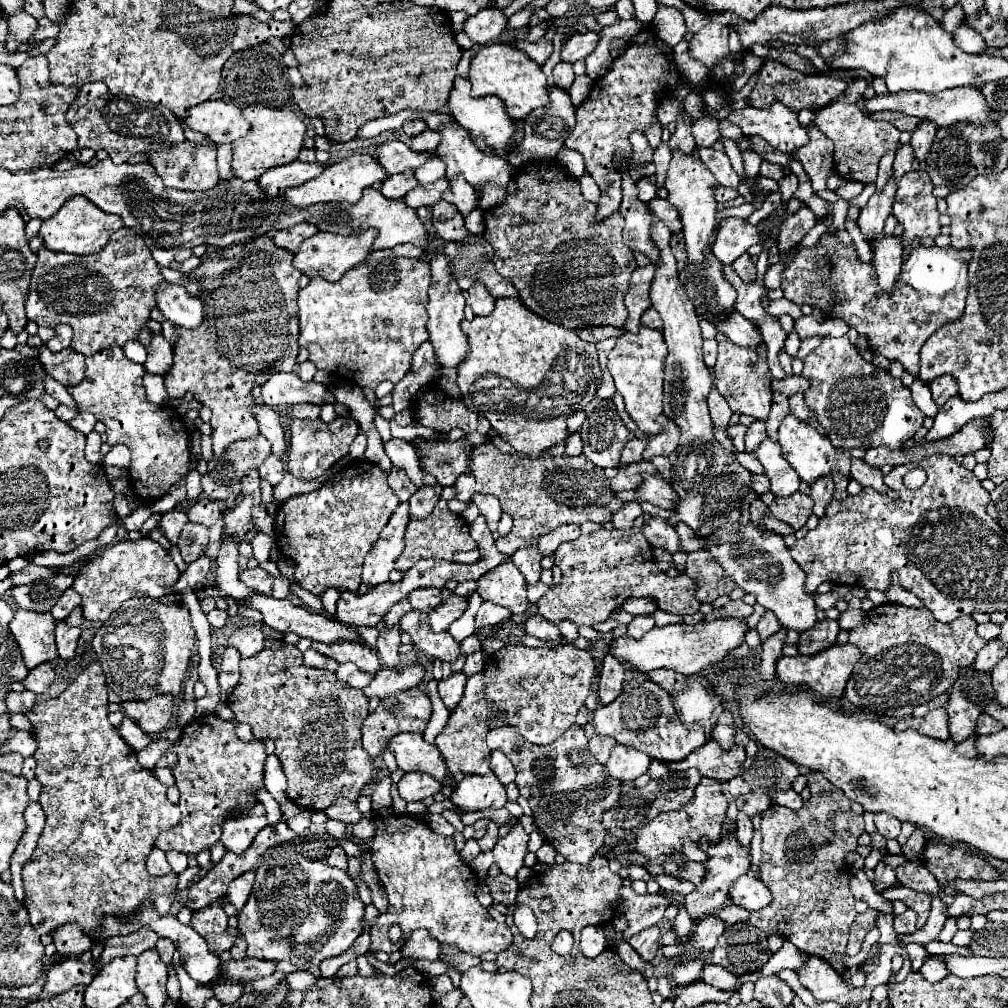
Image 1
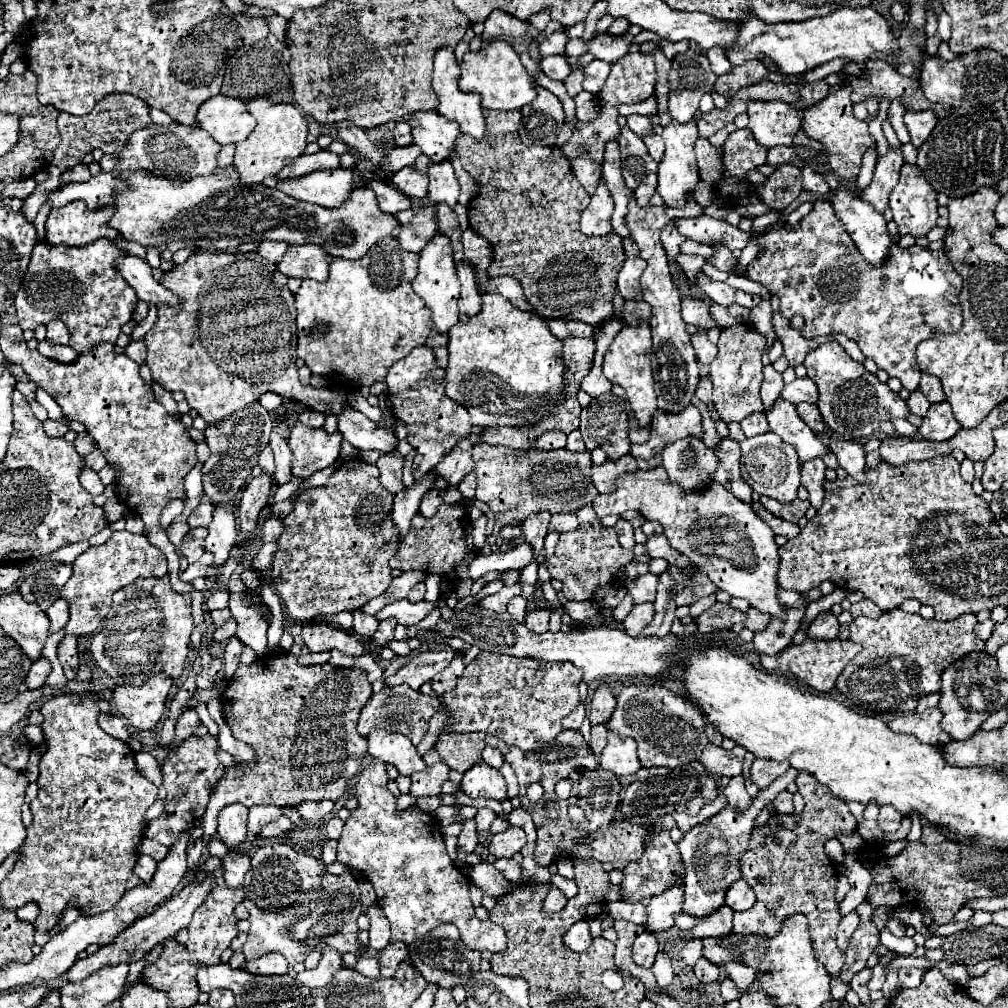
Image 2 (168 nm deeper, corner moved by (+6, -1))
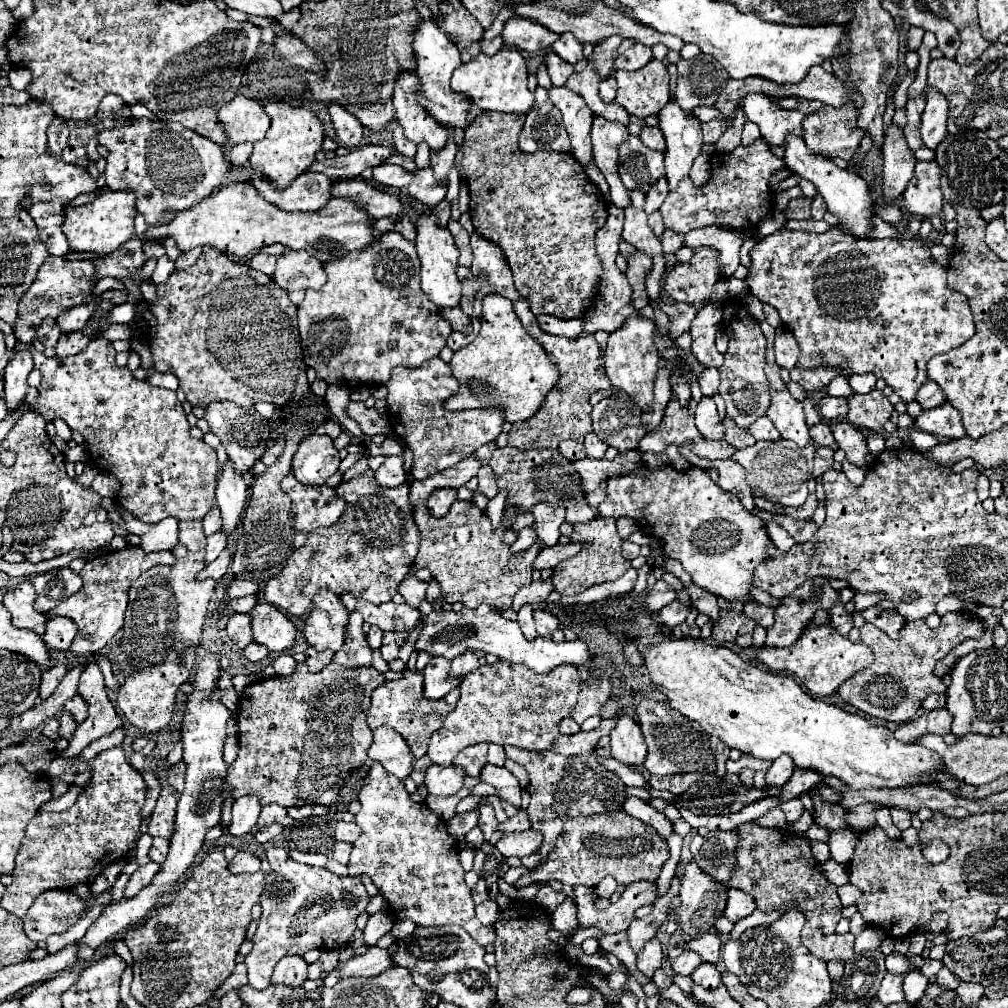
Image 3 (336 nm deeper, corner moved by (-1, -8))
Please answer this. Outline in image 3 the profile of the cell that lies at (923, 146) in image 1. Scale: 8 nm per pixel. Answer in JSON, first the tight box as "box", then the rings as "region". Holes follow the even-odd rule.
{"box":[920,90,948,150],"region":[[[926,90],[926,108],[922,112],[920,134],[926,148],[934,150],[946,136],[946,116],[948,116],[948,102],[938,90]]]}

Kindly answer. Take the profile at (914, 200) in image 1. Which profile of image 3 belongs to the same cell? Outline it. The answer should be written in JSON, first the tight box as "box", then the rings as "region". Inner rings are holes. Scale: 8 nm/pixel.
{"box":[902,162,942,220],"region":[[[916,162],[912,180],[908,182],[902,204],[910,214],[916,214],[924,220],[942,214],[942,192],[940,192],[940,174],[934,162]]]}

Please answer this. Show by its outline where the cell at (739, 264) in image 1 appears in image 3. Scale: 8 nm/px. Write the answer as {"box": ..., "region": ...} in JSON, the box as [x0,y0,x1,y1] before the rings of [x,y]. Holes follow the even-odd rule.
{"box":[684,226,746,276],"region":[[[706,226],[696,228],[684,236],[684,244],[692,250],[696,248],[714,248],[716,260],[720,262],[720,274],[732,276],[734,270],[740,266],[740,248],[746,238],[742,230],[734,228],[720,228],[720,226]]]}

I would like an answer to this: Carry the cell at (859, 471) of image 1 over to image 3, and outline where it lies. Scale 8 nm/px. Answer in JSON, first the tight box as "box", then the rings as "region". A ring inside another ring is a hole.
{"box":[834,422,868,468],"region":[[[840,422],[834,426],[834,438],[836,438],[836,444],[838,448],[842,448],[846,452],[846,460],[852,462],[854,466],[858,468],[868,468],[868,444],[866,444],[866,438],[860,434],[858,428],[854,426],[848,426],[846,422]]]}

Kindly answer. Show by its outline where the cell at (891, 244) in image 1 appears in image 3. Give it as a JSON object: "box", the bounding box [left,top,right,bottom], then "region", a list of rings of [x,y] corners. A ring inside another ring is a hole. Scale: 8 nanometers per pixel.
{"box":[784,136,874,238],"region":[[[798,136],[786,138],[784,150],[786,150],[786,156],[784,156],[786,168],[790,168],[792,172],[808,178],[818,188],[818,192],[824,196],[828,212],[832,212],[840,220],[840,226],[846,228],[856,238],[864,238],[864,236],[870,238],[870,234],[874,230],[874,224],[872,224],[874,212],[872,212],[872,198],[870,198],[868,184],[854,170],[838,168],[830,158],[814,154],[806,146],[806,142]]]}

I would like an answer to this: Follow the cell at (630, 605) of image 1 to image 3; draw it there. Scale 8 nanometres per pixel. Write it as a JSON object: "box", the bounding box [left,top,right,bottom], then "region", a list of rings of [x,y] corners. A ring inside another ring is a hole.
{"box":[646,580,676,612],"region":[[[656,580],[646,594],[646,608],[650,612],[656,612],[662,606],[666,606],[670,600],[676,600],[676,592],[664,580]]]}

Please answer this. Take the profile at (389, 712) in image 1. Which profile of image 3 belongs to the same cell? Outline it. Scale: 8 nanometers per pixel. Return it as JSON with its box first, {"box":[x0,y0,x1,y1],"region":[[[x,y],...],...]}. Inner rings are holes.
{"box":[368,672,452,758],"region":[[[406,672],[400,680],[390,680],[372,694],[372,706],[368,710],[368,726],[370,730],[376,730],[378,726],[390,726],[394,728],[404,740],[410,744],[410,750],[416,758],[426,754],[428,740],[434,730],[438,730],[446,718],[446,714],[452,710],[450,704],[444,700],[426,700],[422,698],[422,674],[420,672]]]}

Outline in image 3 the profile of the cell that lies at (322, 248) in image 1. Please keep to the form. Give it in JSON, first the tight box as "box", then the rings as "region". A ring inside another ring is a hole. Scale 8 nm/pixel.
{"box":[272,250,326,292],"region":[[[304,250],[284,252],[276,262],[276,272],[272,278],[280,288],[288,292],[308,288],[320,290],[326,284],[326,272],[322,262],[318,262]]]}

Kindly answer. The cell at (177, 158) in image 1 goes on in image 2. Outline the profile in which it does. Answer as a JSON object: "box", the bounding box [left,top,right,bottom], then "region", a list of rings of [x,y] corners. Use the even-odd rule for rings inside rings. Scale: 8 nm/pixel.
{"box":[117,121,221,180],"region":[[[177,121],[169,125],[151,123],[149,127],[137,129],[129,137],[125,145],[125,153],[119,155],[121,167],[117,169],[117,173],[131,169],[131,171],[147,171],[151,175],[163,175],[167,179],[185,180],[192,179],[195,175],[211,175],[215,173],[219,151],[221,151],[221,145],[215,143],[215,139],[211,139],[211,135],[207,135],[207,131],[203,131],[201,127],[181,125]]]}

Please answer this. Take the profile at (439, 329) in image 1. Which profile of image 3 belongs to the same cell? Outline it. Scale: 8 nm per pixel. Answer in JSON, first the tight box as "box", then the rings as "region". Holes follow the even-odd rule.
{"box":[416,214,462,308],"region":[[[424,214],[416,222],[416,250],[422,262],[422,290],[426,296],[440,308],[454,308],[460,304],[462,296],[462,282],[456,276],[456,266],[458,266],[458,248],[454,244],[452,234],[446,228],[436,226],[436,218],[432,214]]]}

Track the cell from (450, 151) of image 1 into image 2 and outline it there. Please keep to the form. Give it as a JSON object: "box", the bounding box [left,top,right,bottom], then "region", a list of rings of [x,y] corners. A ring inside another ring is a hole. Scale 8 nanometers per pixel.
{"box":[409,111,459,161],"region":[[[415,111],[409,115],[413,143],[433,161],[449,159],[449,151],[459,135],[459,127],[435,111]]]}

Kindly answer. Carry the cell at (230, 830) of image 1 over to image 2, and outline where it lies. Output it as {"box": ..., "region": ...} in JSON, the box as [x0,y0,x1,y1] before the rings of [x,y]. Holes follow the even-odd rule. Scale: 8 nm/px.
{"box":[217,803,247,847],"region":[[[241,803],[227,805],[219,813],[217,833],[221,835],[221,839],[227,847],[241,845],[247,837],[247,807],[243,807]]]}

